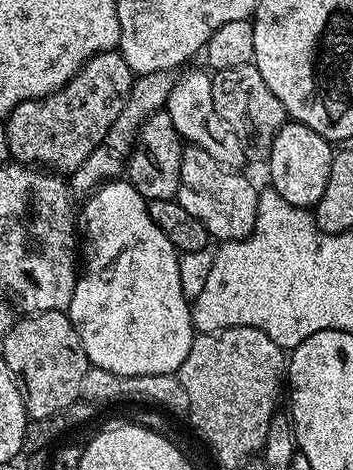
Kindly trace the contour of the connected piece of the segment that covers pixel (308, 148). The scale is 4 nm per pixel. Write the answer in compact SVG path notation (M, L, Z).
M293 119L287 120L270 148L269 188L279 193L292 207L313 210L320 203L320 195L324 195L324 187L328 187L328 175L335 152L335 146L316 135L312 127L304 127Z

